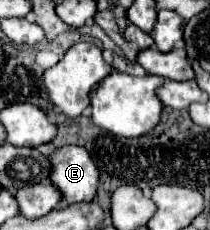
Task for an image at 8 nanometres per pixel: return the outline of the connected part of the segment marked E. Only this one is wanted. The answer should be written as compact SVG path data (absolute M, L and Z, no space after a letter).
M63 146L51 154L51 182L61 190L67 204L89 202L97 194L99 170L91 154L81 146Z

